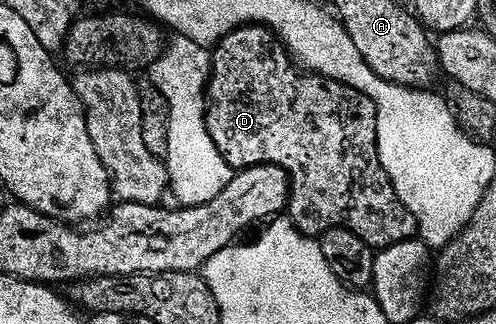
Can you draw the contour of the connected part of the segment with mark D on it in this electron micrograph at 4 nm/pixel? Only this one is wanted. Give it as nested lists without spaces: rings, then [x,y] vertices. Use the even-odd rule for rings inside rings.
[[[241,25],[234,28],[224,40],[216,44],[212,51],[212,75],[208,80],[206,92],[206,118],[208,120],[208,132],[214,141],[214,145],[218,145],[218,153],[222,153],[224,160],[233,169],[243,169],[263,163],[278,165],[282,169],[286,169],[286,173],[292,182],[292,192],[288,198],[286,215],[287,218],[291,219],[292,226],[297,227],[303,235],[319,237],[326,234],[331,227],[345,227],[358,237],[362,237],[362,241],[366,241],[366,245],[373,249],[383,249],[390,245],[398,245],[407,239],[417,238],[418,232],[414,217],[410,213],[410,209],[406,209],[406,205],[402,205],[402,201],[380,160],[376,107],[370,101],[370,97],[358,93],[358,89],[354,89],[350,85],[328,79],[325,75],[305,73],[299,66],[294,65],[292,56],[288,54],[288,50],[280,42],[280,38],[268,28],[259,25]]]

